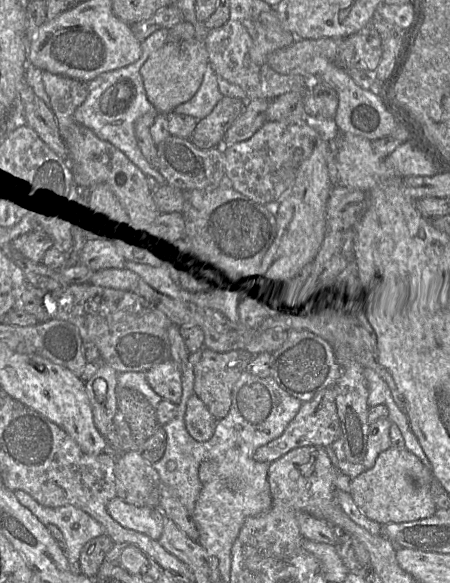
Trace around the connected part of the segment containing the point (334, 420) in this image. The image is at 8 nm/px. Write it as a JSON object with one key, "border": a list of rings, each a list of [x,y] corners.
{"border":[[[335,384],[319,391],[311,400],[302,403],[296,416],[278,438],[262,445],[254,452],[254,460],[271,463],[298,447],[328,447],[341,436],[340,422],[336,409]]]}

